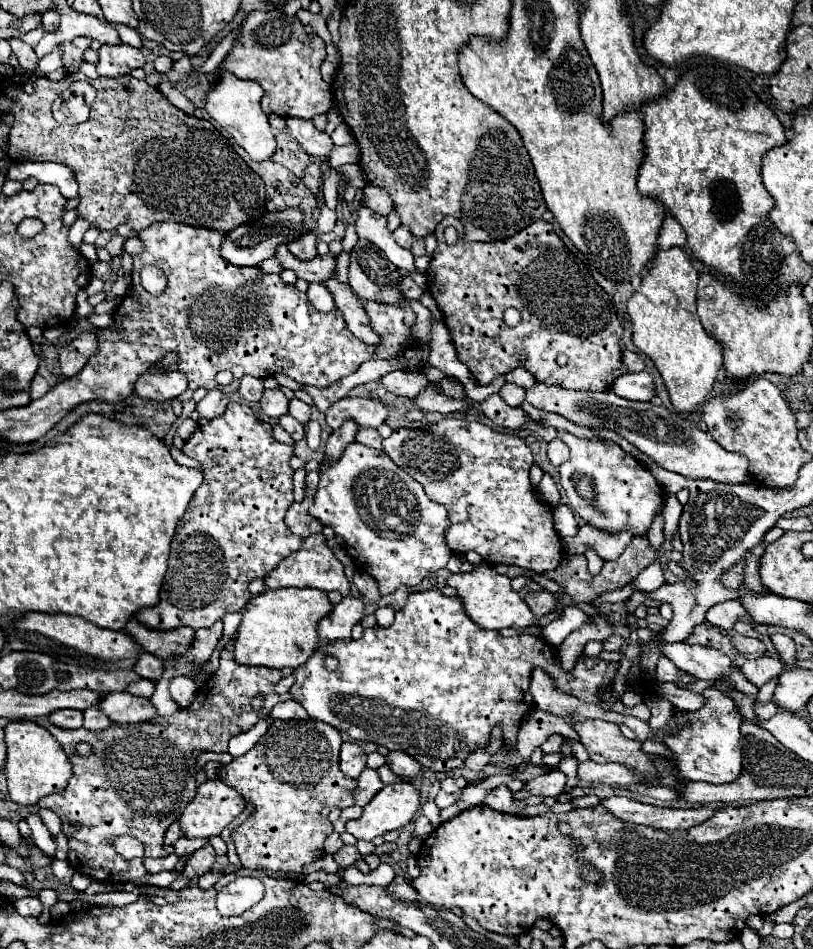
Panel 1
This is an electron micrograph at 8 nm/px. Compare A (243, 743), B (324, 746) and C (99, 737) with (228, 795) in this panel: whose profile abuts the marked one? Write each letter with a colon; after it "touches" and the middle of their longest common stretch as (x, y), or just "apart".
A: apart
B: touches (234, 787)
C: touches (193, 797)

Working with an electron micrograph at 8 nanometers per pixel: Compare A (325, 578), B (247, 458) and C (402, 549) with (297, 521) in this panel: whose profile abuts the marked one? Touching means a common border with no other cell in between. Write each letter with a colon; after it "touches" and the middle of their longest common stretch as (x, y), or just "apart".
A: touches (313, 533)
B: touches (287, 525)
C: touches (312, 514)

